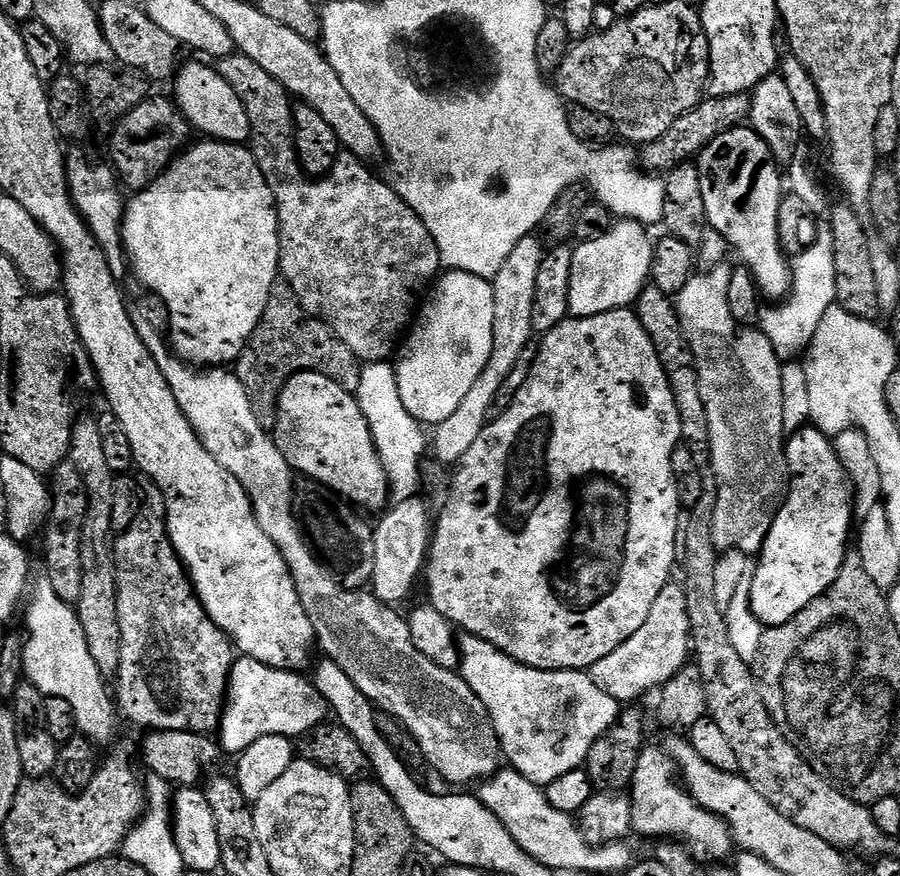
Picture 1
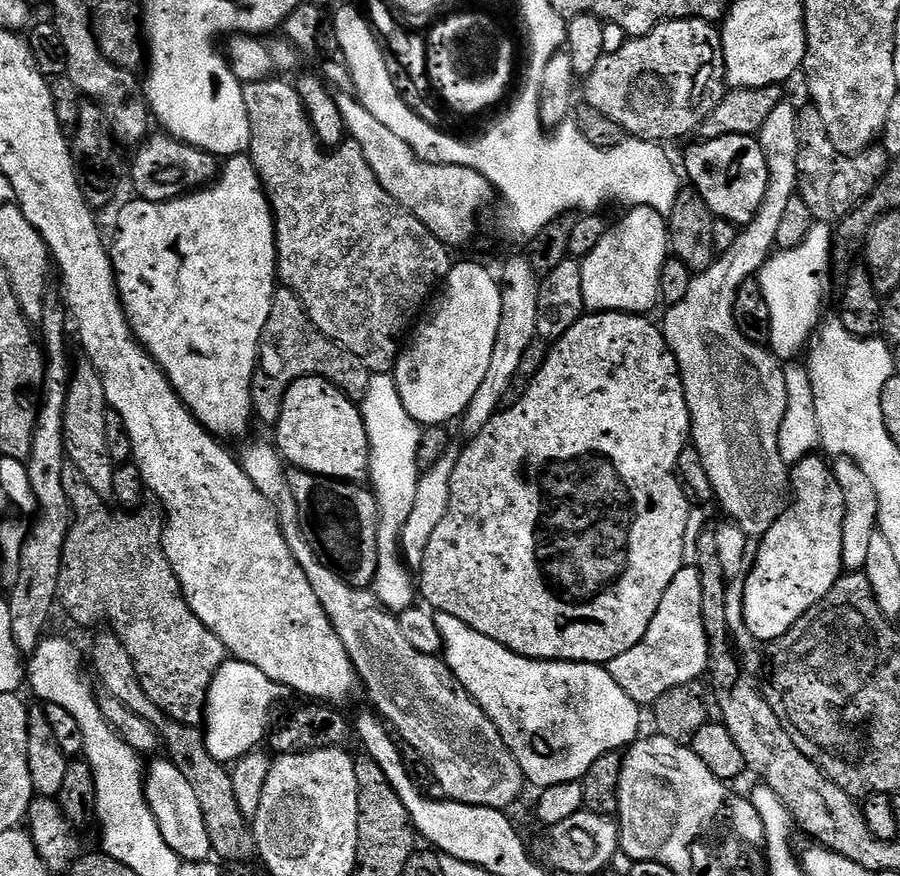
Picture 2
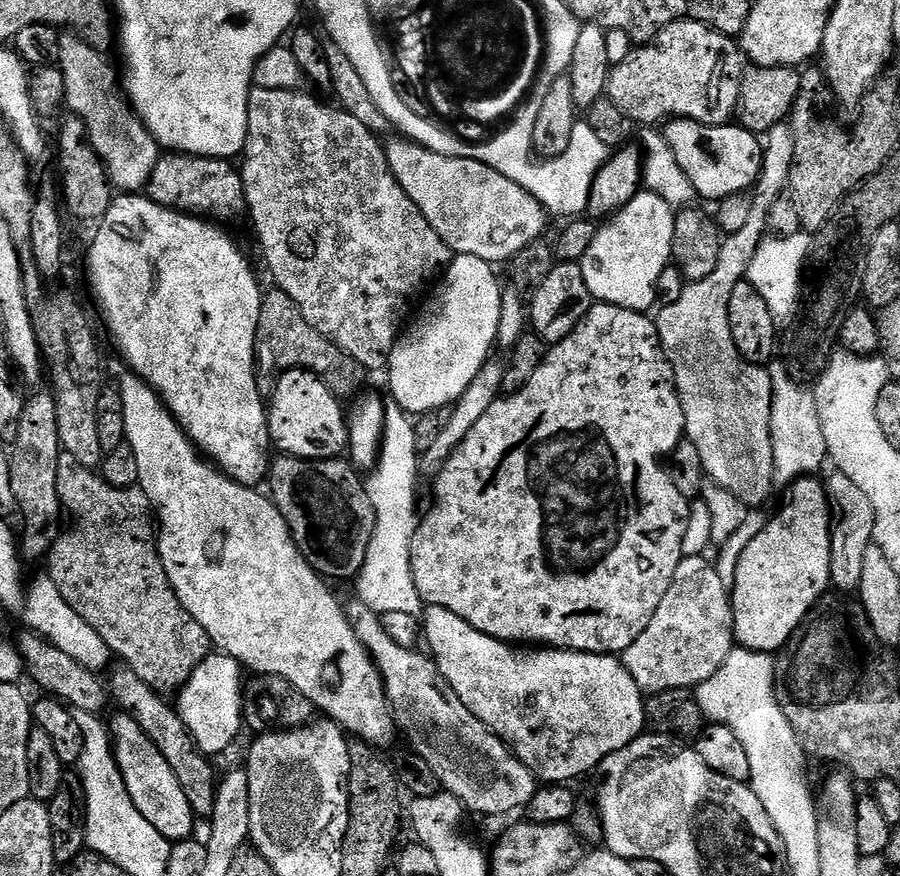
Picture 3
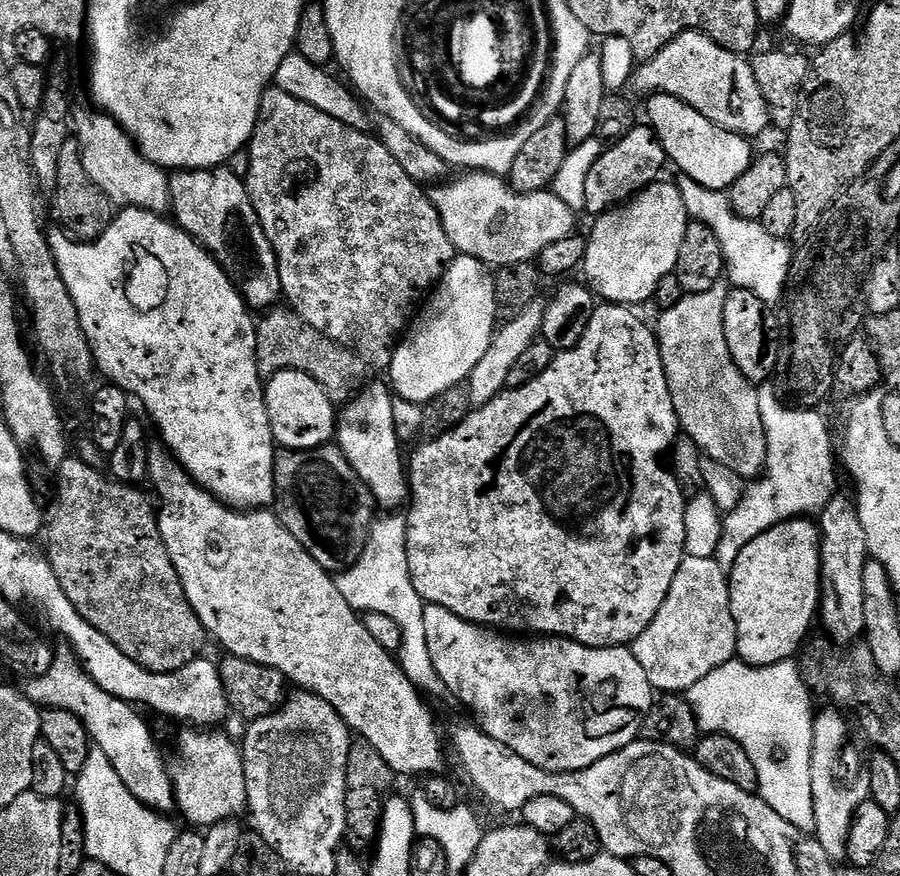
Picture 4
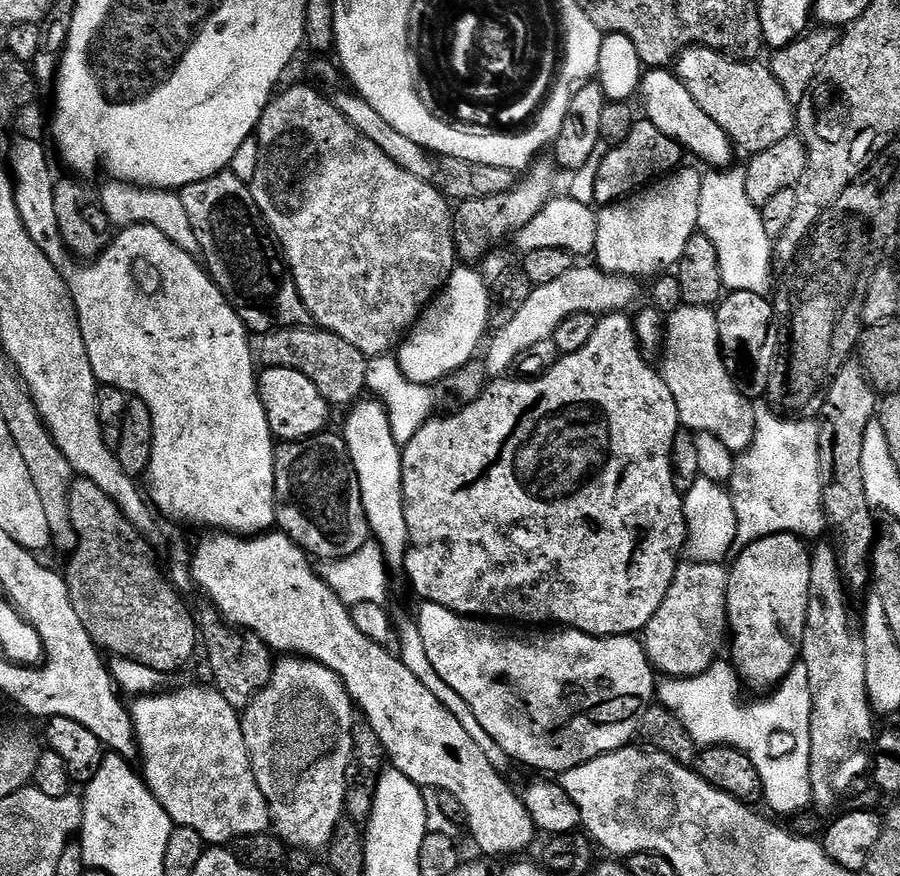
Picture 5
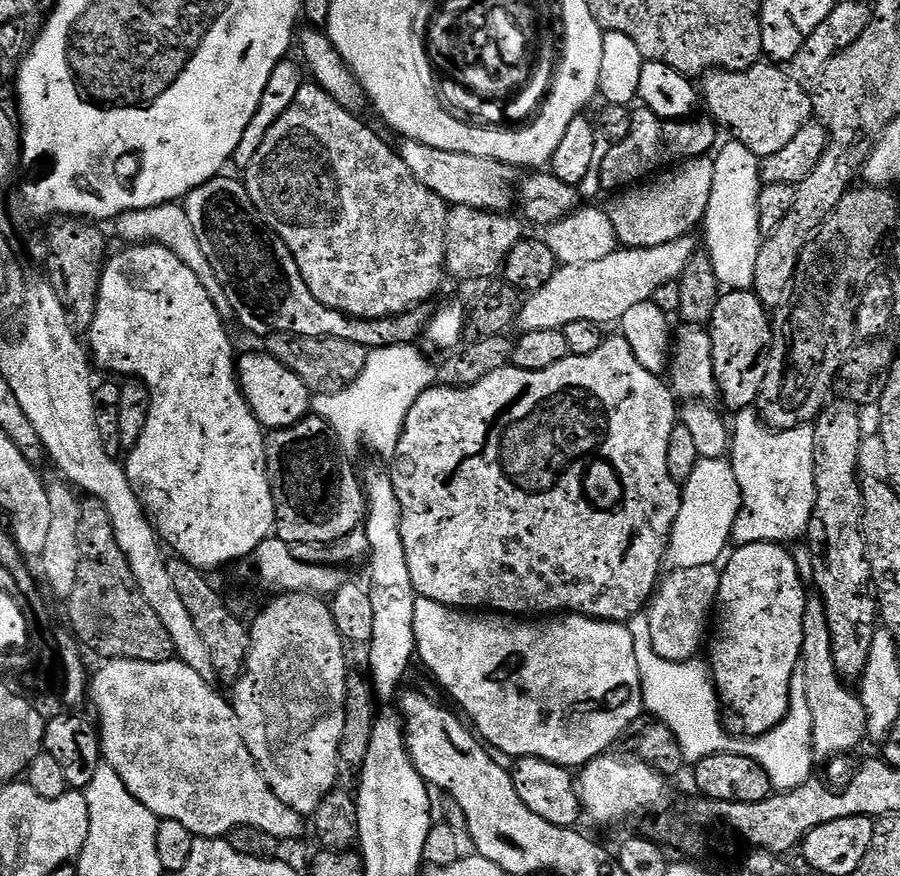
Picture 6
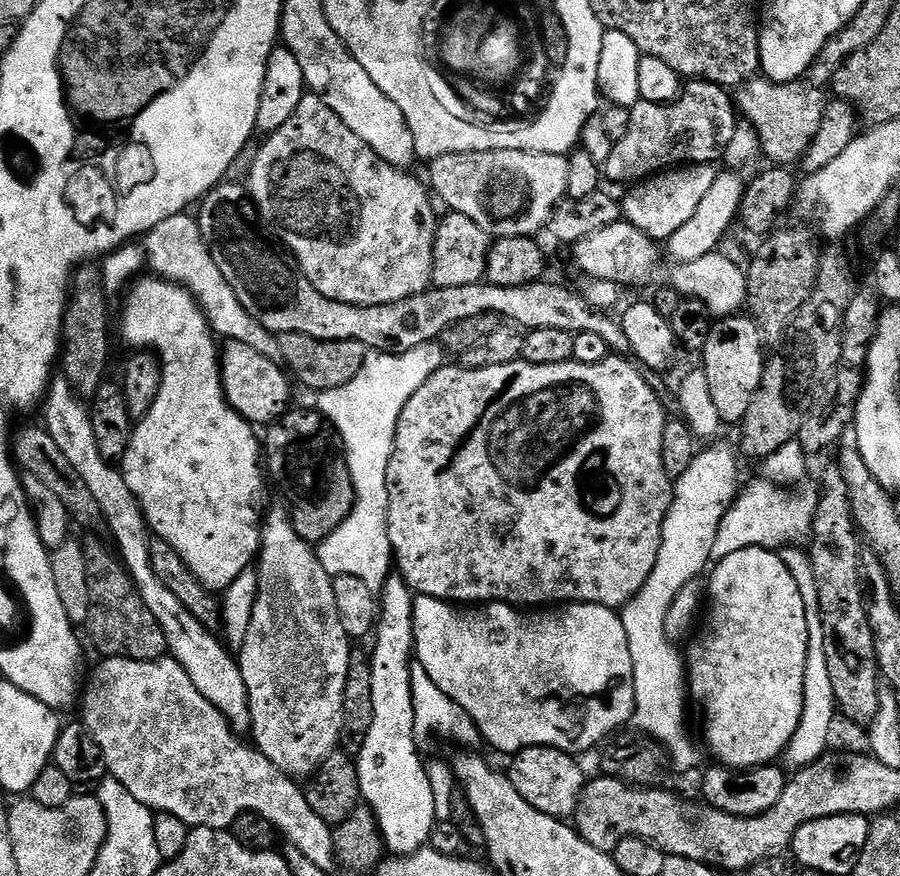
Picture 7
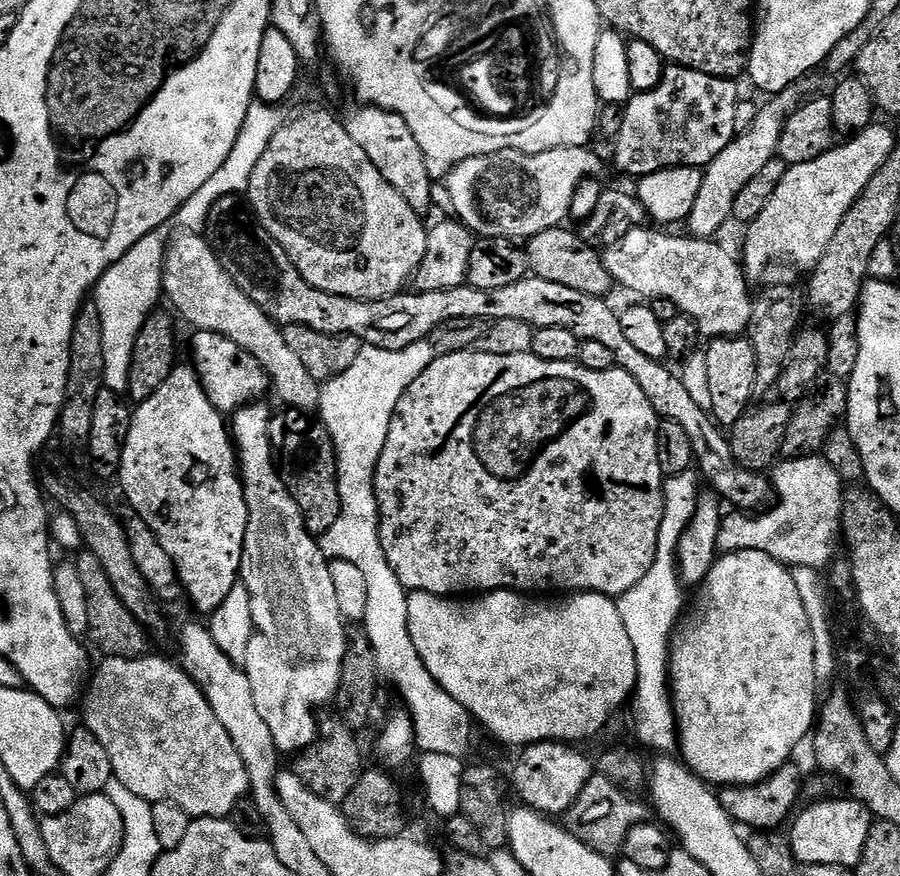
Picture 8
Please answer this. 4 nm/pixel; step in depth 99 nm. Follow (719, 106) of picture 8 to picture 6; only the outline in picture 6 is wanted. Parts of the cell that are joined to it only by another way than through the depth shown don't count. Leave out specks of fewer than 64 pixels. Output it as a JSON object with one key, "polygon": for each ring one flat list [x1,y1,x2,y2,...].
{"polygon":[[637,107,632,114,630,134,622,142,611,145,607,149,609,152,605,156,603,153,599,161,598,173,601,189,605,193,627,190,655,177,661,170,671,169,673,166,679,166,684,161,693,160,699,156,708,156,711,148,716,144,718,128,711,119,696,119,663,120,649,108]]}

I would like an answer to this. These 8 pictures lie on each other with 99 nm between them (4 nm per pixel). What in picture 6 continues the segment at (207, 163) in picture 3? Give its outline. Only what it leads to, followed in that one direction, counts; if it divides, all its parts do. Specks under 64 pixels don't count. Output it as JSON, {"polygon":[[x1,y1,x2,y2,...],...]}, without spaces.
{"polygon":[[221,174,188,193,182,203,206,262,210,262,218,282,222,282,222,290,226,290,232,316,240,319,246,331,257,332,261,338,273,332,306,338,342,338,342,342,358,342,358,346,369,350,416,344,419,336,427,333,434,315,428,306,381,320,359,320,318,302,310,294,310,286,306,286,306,278,302,278,302,270,298,270,298,262,294,262,286,242,258,219,243,179,231,180,228,174]]}

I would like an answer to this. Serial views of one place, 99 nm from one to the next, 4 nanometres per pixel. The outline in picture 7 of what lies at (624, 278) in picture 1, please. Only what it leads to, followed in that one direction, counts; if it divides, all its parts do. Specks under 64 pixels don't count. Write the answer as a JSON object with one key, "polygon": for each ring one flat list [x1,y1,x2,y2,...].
{"polygon":[[715,163,686,164,671,170,656,173,648,179,639,181,627,189,622,197,622,216,627,223,634,225,642,234,657,242,667,242,674,234,694,218,694,210,698,210,702,198,714,186,718,175]]}

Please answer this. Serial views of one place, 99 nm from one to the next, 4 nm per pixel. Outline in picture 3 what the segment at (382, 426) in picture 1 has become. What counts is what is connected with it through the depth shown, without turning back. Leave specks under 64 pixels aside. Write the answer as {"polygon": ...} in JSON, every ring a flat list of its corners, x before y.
{"polygon":[[394,402,384,405,384,438,380,442,380,459,367,477,366,487,368,497,376,511,376,525,374,534,370,538,370,550,366,550,366,562,362,566,360,575,354,581,355,595,370,610,381,614,401,613,419,617,422,612,422,601,418,590,414,586,414,574,412,573,412,539,416,533,418,512,416,516,416,468,418,472,418,453,416,450,416,430,409,413,397,406]]}

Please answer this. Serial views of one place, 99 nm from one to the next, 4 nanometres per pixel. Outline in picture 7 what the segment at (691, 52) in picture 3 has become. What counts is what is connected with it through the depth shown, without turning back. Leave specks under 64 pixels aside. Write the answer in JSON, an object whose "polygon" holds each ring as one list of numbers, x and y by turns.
{"polygon":[[767,78,749,80,743,88,735,93,734,103,739,115,753,124,760,139,761,153,769,156,771,163,776,166,792,166,803,161,804,153,814,142,814,134,818,134,818,126,822,126,822,114,826,103,826,92,823,88,816,88,807,82,793,82,791,84,775,84]]}

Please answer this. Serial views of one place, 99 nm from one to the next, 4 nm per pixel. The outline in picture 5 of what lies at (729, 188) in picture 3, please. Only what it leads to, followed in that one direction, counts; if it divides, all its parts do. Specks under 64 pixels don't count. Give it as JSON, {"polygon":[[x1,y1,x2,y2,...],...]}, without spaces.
{"polygon":[[653,68,645,71,640,78,638,96,639,99,644,99,643,115,647,120,658,126,662,134,677,140,685,153,692,155,693,152,698,159,712,164,708,166,716,170,727,169,733,163,731,160,734,145,726,130,722,130,722,126,718,126,718,122,707,116,702,106,698,106,698,102,694,102,690,90,686,90,683,82,676,77,675,71,668,68]]}

